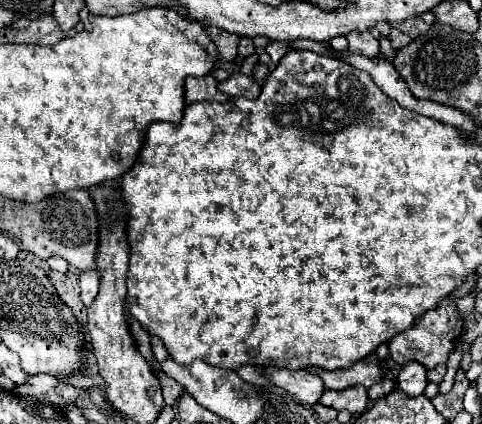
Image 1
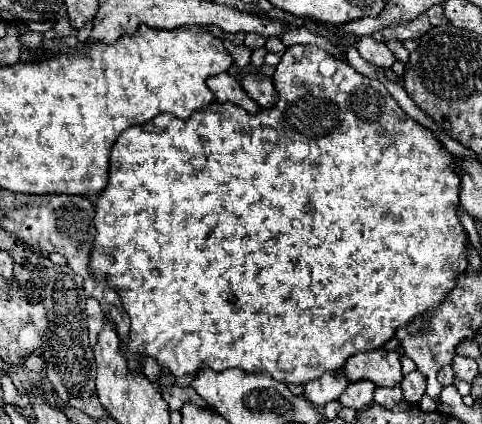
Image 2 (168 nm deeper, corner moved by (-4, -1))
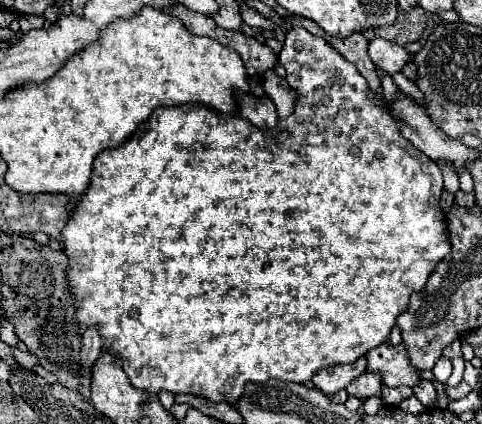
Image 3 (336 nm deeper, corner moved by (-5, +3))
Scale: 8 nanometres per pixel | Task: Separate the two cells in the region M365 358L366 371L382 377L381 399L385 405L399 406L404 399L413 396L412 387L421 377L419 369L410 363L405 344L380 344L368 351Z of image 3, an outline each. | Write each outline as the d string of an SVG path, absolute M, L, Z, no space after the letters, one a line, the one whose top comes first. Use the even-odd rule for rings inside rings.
M387 342L380 344L366 354L366 371L375 372L382 377L383 385L414 387L421 380L419 369L410 363L406 346L396 346Z
M383 385L381 390L381 399L387 406L399 406L399 404L406 398L413 396L412 387L396 386L390 387Z

